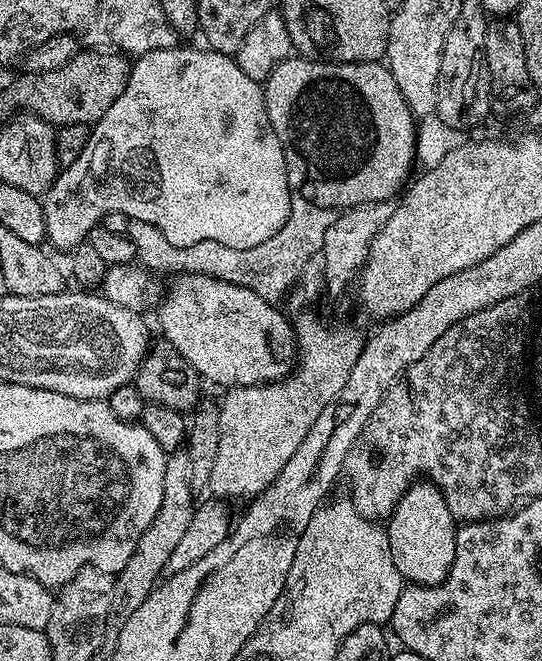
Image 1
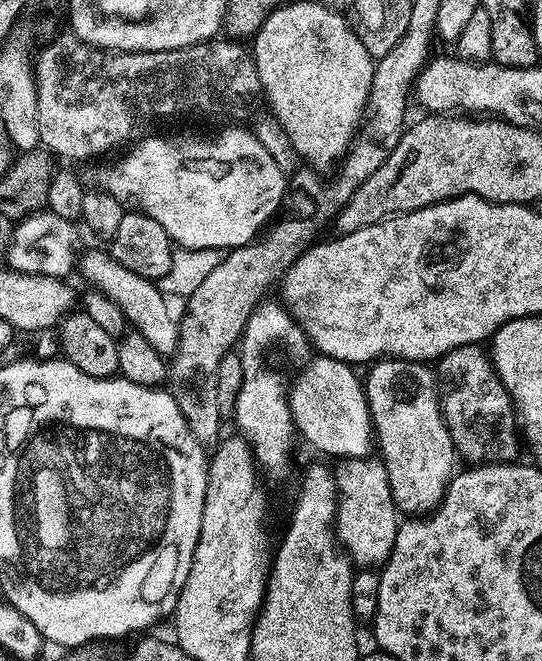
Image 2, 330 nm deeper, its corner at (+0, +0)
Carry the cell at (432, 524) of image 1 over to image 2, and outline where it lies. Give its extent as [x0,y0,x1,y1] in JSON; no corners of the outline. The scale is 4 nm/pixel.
[364,358,458,514]

